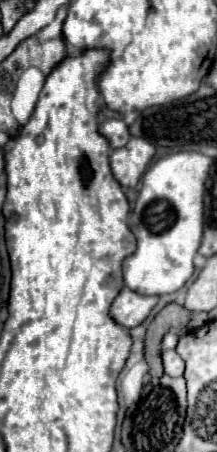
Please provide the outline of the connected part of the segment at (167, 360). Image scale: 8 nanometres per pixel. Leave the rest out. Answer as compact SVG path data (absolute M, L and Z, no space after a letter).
M164 350L164 352L162 352L162 362L164 362L164 372L166 372L168 376L182 376L184 362L182 362L182 358L176 354L176 350Z

